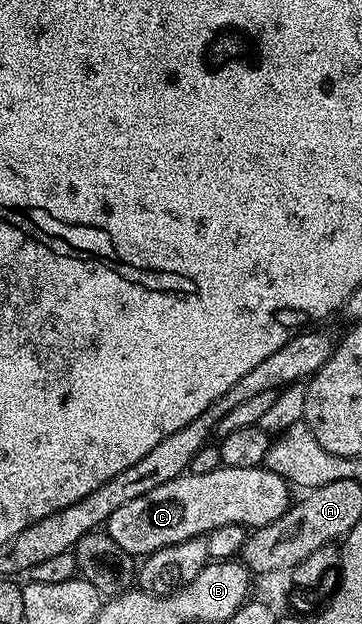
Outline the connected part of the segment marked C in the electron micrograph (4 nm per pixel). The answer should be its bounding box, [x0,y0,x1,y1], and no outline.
[105,465,293,559]

